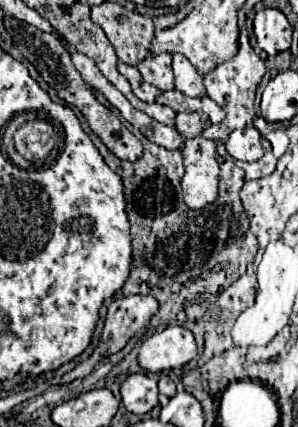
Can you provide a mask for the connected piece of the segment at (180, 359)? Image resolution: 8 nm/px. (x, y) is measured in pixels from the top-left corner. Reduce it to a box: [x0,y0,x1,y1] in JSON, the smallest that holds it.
[138,327,196,373]

